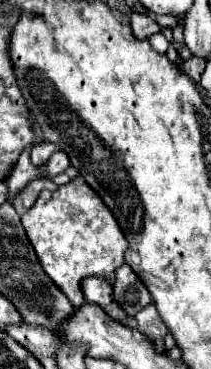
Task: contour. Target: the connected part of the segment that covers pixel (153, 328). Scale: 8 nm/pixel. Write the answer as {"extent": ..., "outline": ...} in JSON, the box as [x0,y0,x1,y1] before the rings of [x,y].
{"extent":[135,303,167,351],"outline":[[[151,303],[151,305],[145,307],[143,311],[139,311],[139,313],[135,315],[135,319],[137,319],[137,323],[139,323],[139,329],[145,331],[145,333],[153,339],[157,351],[163,351],[163,349],[165,349],[165,347],[163,347],[163,339],[165,339],[165,335],[167,335],[167,327],[165,327],[165,323],[161,321],[155,305]]]}

